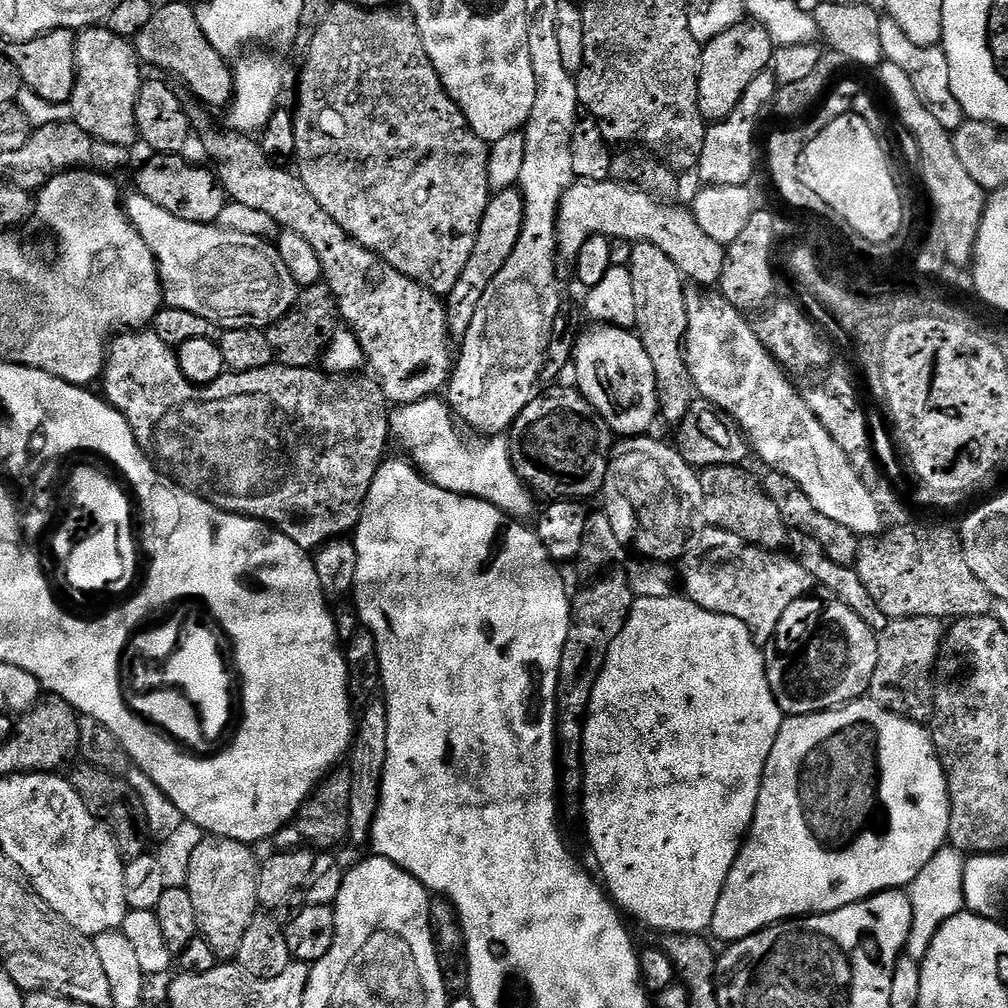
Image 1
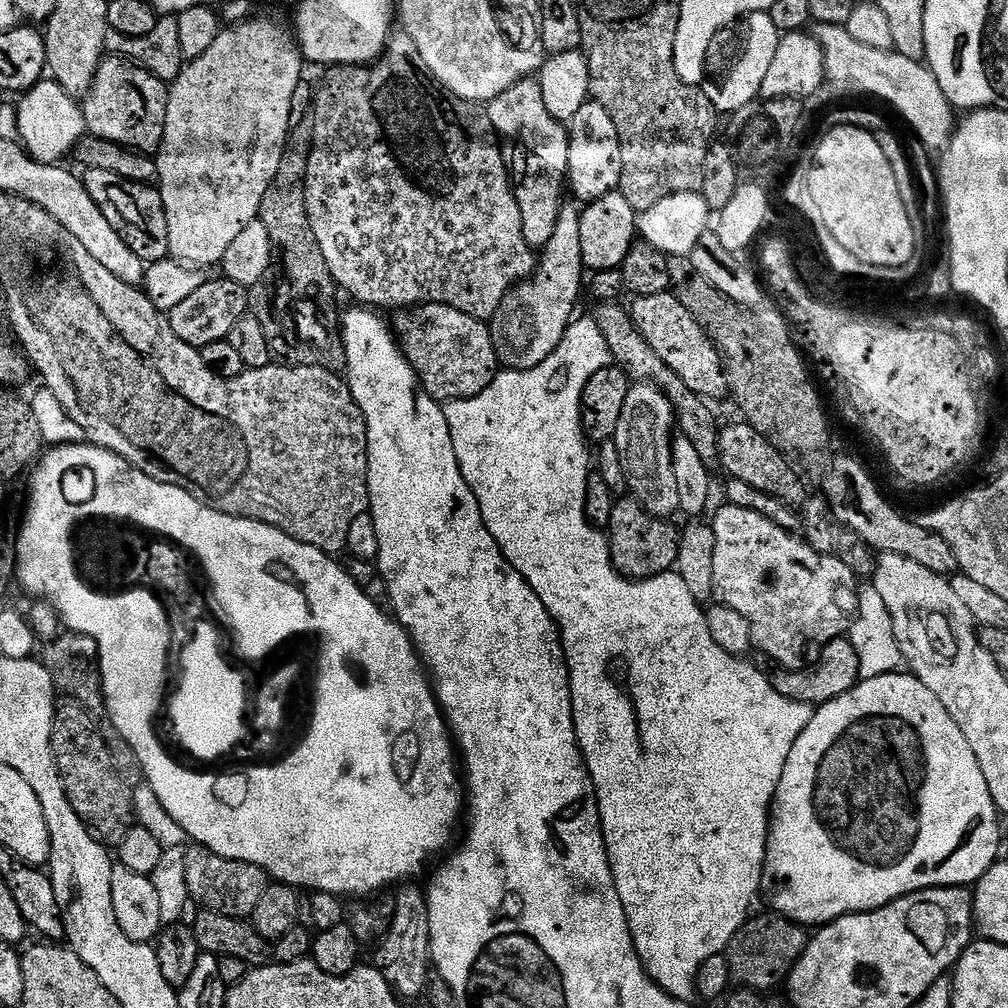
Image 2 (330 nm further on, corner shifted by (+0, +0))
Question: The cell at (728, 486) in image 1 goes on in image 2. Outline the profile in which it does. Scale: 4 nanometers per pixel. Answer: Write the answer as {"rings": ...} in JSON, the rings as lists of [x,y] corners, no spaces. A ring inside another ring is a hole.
{"rings":[[[620,302],[601,303],[594,313],[598,330],[602,330],[606,346],[610,346],[615,367],[623,370],[629,381],[647,382],[661,388],[667,394],[672,410],[676,414],[679,435],[690,438],[690,443],[693,444],[694,450],[698,450],[702,462],[706,462],[709,466],[715,465],[720,459],[720,428],[712,417],[711,410],[708,409],[709,401],[694,390],[690,390],[690,386],[686,386],[686,382],[682,382],[682,378],[678,378],[678,374],[674,374],[674,370],[670,370],[670,366],[666,366],[666,362],[658,358],[658,354],[654,354],[646,338],[638,334],[629,309],[625,305],[623,308],[622,305]]]}

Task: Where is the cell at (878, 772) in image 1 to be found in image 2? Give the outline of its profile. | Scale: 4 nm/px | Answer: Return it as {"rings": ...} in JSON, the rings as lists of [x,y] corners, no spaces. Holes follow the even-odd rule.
{"rings":[[[894,671],[878,678],[860,680],[851,692],[819,705],[813,711],[812,720],[806,730],[798,734],[798,742],[794,742],[790,758],[786,758],[786,770],[782,770],[776,796],[772,799],[760,890],[763,899],[768,899],[768,904],[772,907],[769,909],[773,913],[793,920],[798,925],[823,926],[831,920],[855,912],[872,912],[898,898],[910,895],[911,892],[921,892],[927,888],[972,886],[982,879],[988,868],[997,863],[1002,816],[994,806],[994,798],[990,798],[990,786],[986,786],[982,766],[978,766],[978,758],[974,758],[974,750],[970,750],[966,734],[958,730],[958,722],[950,718],[946,706],[942,706],[942,702],[938,702],[938,698],[934,698],[934,694],[930,694],[930,690],[926,690],[920,680],[911,674],[900,675],[899,671]]]}

